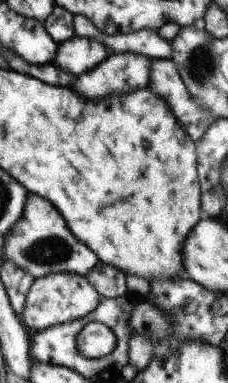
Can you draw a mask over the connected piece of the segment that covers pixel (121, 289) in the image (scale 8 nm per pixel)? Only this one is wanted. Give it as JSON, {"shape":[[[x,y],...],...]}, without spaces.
{"shape":[[[98,261],[91,271],[88,271],[86,278],[94,289],[100,293],[102,298],[120,297],[128,294],[126,288],[126,273],[110,264]]]}

